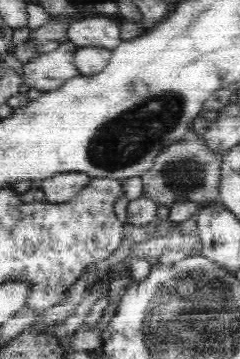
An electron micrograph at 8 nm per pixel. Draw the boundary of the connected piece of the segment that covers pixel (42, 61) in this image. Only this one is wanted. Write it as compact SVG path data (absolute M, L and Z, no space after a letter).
M70 41L60 44L53 51L42 53L23 64L23 85L44 91L57 90L64 83L81 73L74 65L73 57L78 46Z

